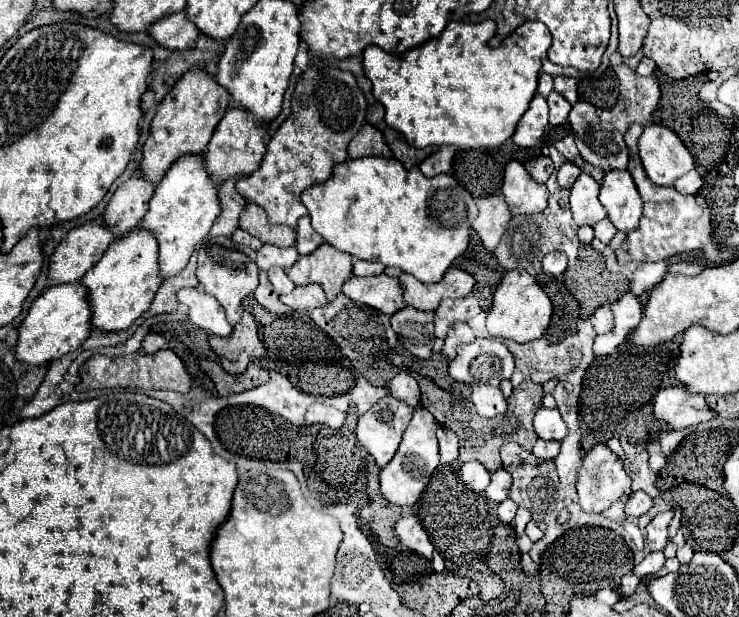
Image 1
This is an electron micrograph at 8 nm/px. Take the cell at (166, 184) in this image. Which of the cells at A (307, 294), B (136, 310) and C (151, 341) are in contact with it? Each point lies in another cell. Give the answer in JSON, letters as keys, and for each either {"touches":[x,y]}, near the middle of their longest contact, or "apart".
{"A":"apart","B":{"touches":[157,250]},"C":"apart"}

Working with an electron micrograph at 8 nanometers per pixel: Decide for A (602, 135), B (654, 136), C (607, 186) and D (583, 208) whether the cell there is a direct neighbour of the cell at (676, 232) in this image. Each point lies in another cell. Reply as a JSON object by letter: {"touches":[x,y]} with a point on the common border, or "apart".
{"A":{"touches":[627,151]},"B":{"touches":[643,166]},"C":{"touches":[640,198]},"D":"apart"}

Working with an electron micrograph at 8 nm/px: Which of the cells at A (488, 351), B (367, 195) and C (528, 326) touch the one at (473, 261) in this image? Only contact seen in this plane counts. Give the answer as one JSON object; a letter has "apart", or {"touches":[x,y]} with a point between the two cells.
{"A":"apart","B":{"touches":[465,250]},"C":{"touches":[496,288]}}

